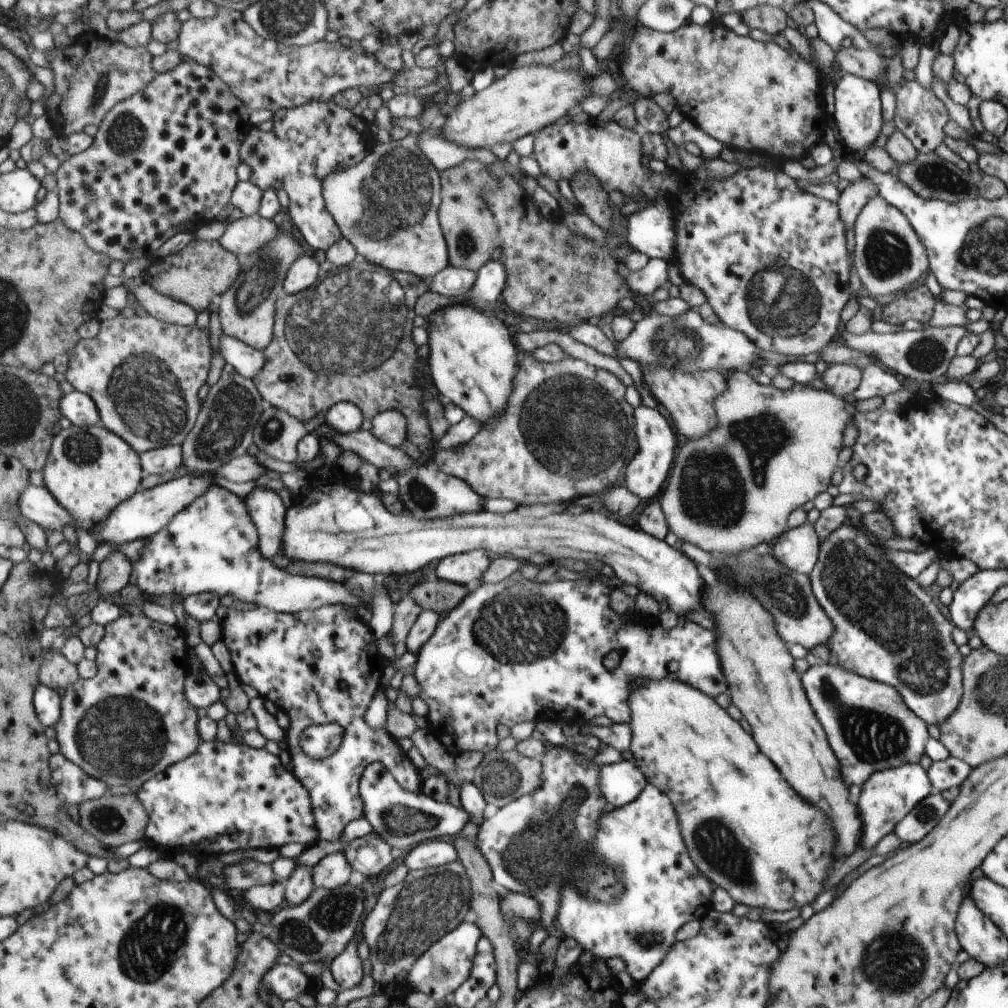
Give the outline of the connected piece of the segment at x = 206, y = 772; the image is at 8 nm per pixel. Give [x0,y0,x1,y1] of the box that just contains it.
[137,740,320,862]

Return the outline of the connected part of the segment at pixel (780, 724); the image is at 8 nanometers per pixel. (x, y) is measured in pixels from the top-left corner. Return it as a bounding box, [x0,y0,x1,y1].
[703,578,863,858]

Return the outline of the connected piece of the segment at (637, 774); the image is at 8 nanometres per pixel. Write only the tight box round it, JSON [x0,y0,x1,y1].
[599,760,646,809]

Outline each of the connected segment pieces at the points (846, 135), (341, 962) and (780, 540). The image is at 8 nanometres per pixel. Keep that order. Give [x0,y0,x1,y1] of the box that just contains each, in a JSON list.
[[832,73,882,151],[329,937,362,990],[771,524,818,578]]

